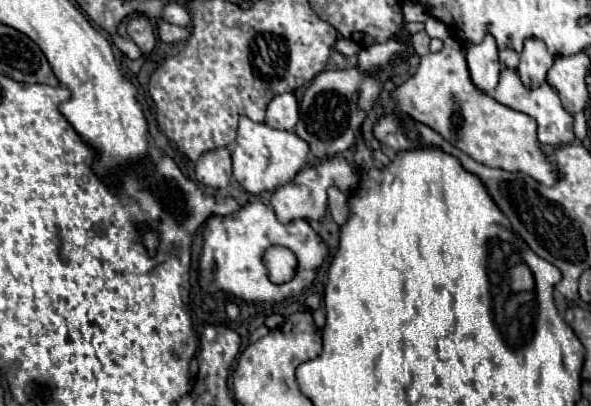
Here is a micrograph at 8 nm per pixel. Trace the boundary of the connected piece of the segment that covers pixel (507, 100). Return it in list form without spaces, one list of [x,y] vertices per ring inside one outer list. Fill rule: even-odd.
[[[502,70],[500,72],[500,82],[492,94],[492,98],[512,110],[518,110],[518,112],[524,112],[528,116],[532,116],[536,122],[538,122],[538,142],[540,144],[550,144],[550,146],[562,146],[562,144],[570,144],[574,140],[574,132],[572,132],[572,114],[568,114],[564,108],[562,108],[562,102],[558,98],[558,94],[548,86],[548,84],[542,84],[540,88],[534,88],[534,90],[528,90],[522,86],[516,70]]]

